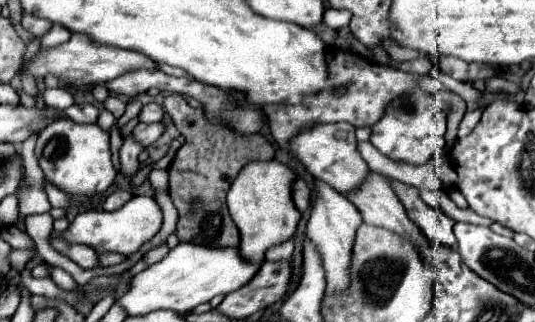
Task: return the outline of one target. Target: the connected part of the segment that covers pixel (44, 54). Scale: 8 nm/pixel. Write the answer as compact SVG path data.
M72 33L70 41L58 45L58 47L40 49L30 61L24 61L22 67L26 67L26 73L36 79L42 79L46 75L56 75L66 85L98 85L98 83L116 79L126 71L156 69L156 63L150 57L146 57L144 53L130 51L130 49L118 49L114 45L94 45L90 41L90 37Z

